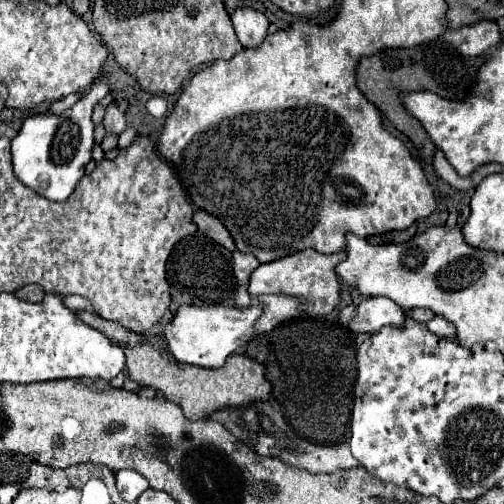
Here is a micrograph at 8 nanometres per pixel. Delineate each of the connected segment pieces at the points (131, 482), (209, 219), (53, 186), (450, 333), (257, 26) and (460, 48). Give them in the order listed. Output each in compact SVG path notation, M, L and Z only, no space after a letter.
M124 469L124 471L116 471L116 487L124 497L124 501L134 503L150 485L140 473Z
M196 211L194 213L194 223L198 225L198 231L200 233L206 233L210 239L222 243L222 247L226 247L228 251L234 251L236 249L230 233L224 229L224 225L216 217L212 217L212 215L204 213L204 211Z
M104 73L96 79L90 93L84 95L72 109L62 115L34 115L28 117L20 129L20 133L12 139L12 163L16 177L34 189L38 195L62 203L72 193L78 181L84 177L84 167L92 161L94 147L94 123L92 123L92 107L108 95L108 83Z
M436 315L436 317L428 323L428 329L430 329L432 333L436 333L438 337L456 339L456 329L454 329L454 325L452 325L450 321L446 321L444 317L440 317L440 315Z
M244 7L244 9L236 9L232 13L232 25L234 25L238 41L242 43L244 49L258 49L258 45L266 37L270 23L264 13Z
M482 21L478 25L462 27L456 31L446 31L444 41L450 43L460 55L464 57L478 57L498 45L500 41L500 31L498 25L492 21Z

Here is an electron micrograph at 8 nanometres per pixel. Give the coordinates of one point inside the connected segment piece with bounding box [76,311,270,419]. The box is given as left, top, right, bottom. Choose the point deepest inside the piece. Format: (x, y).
(199, 392)

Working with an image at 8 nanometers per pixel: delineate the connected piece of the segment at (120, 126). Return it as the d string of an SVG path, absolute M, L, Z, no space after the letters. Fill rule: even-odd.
M110 103L110 107L106 109L106 117L104 117L104 129L108 135L122 135L126 129L126 121L124 121L124 113Z

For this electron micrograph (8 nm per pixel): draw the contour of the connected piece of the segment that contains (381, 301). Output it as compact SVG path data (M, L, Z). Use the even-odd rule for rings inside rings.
M370 297L356 307L356 317L350 323L350 329L356 333L374 333L380 331L380 327L400 329L404 321L406 315L394 301L386 297Z

